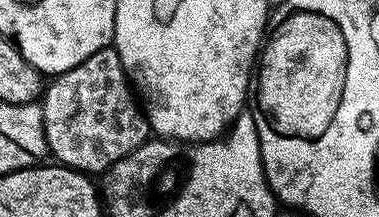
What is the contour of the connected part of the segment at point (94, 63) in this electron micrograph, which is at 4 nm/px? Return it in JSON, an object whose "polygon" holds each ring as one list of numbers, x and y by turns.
{"polygon":[[114,47,102,48,92,58,84,58,80,66,53,77,45,85,40,97,43,108,44,134,47,136,49,155,55,156,59,165,74,168,87,174,104,174,120,158,132,154,151,135,150,124,136,99,130,79,126,77,120,54]]}

